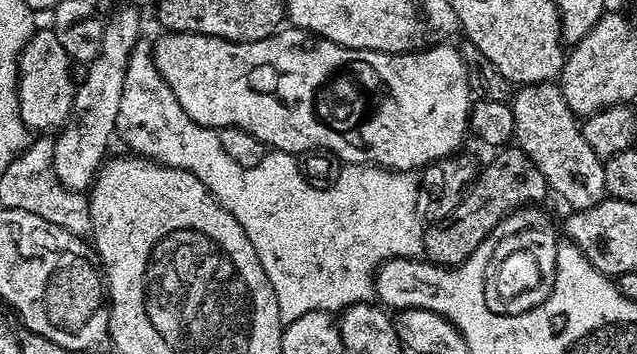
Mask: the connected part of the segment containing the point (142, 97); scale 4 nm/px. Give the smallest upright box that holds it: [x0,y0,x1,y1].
[115,42,425,325]

